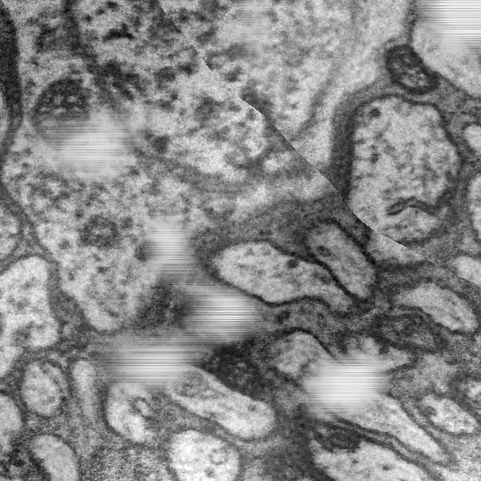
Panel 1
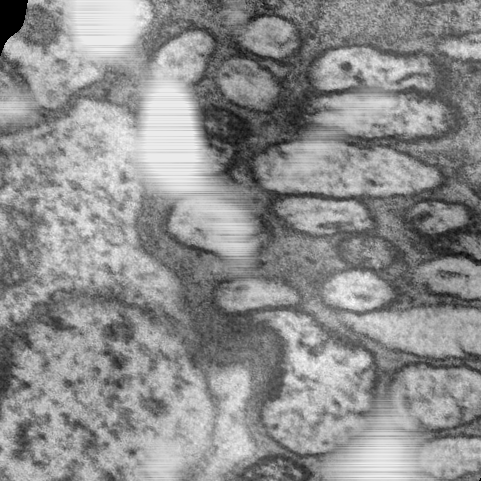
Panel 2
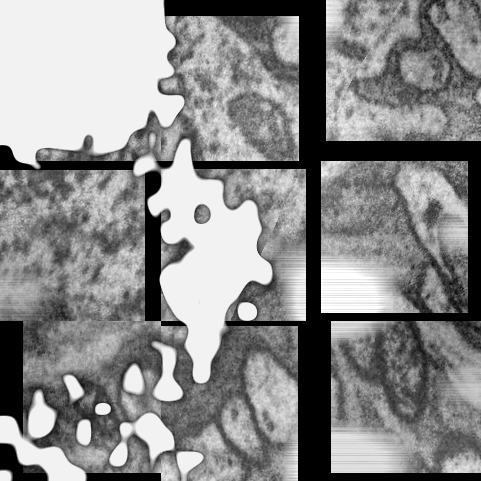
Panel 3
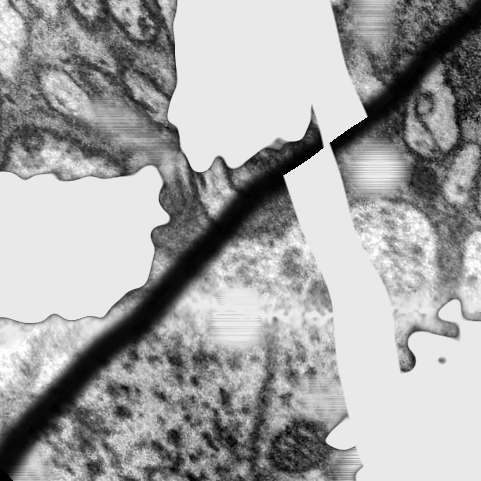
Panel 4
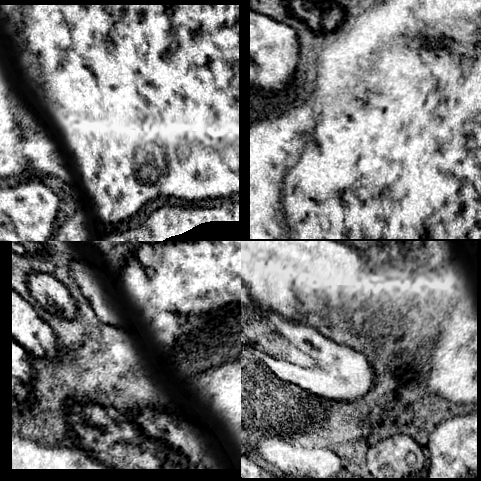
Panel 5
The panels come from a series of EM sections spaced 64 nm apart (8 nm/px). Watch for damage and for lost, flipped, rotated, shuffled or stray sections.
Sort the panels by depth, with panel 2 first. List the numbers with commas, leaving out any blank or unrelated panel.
2, 1, 4, 5, 3

